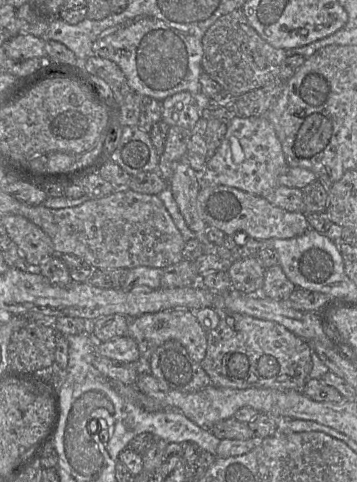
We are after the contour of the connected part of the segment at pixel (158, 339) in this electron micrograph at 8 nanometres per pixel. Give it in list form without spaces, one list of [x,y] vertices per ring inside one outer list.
[[[190,309],[164,310],[156,313],[146,313],[130,319],[127,335],[138,345],[140,357],[138,363],[142,371],[150,372],[150,360],[153,352],[168,340],[178,341],[195,362],[201,364],[207,350],[207,333],[200,326],[195,316],[196,311]]]

